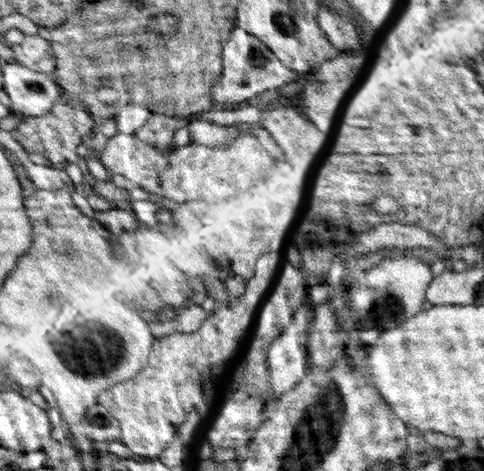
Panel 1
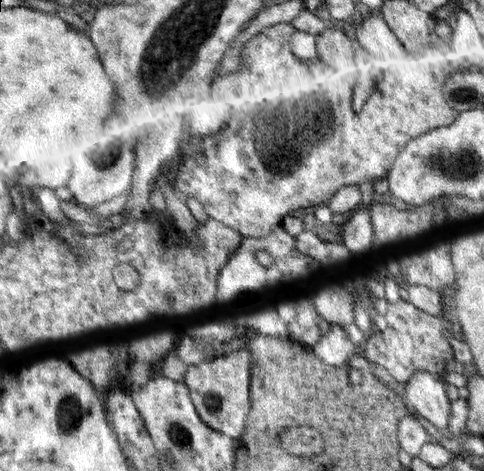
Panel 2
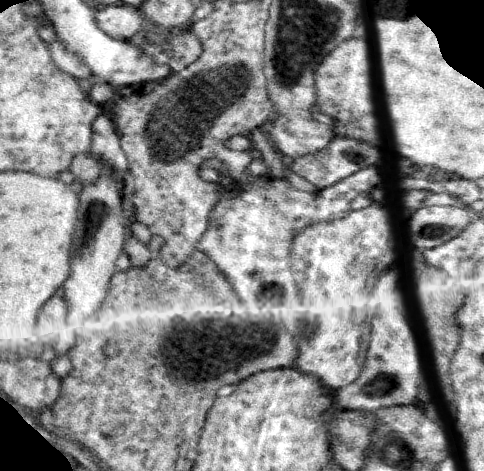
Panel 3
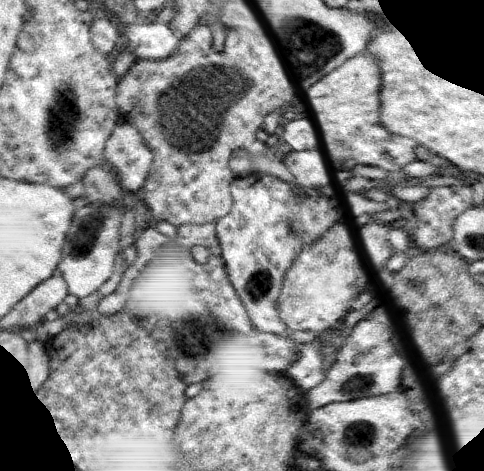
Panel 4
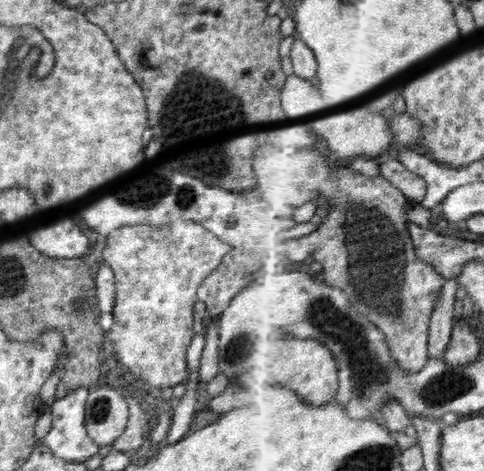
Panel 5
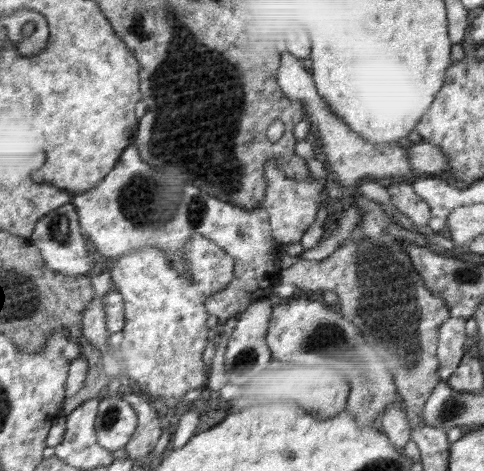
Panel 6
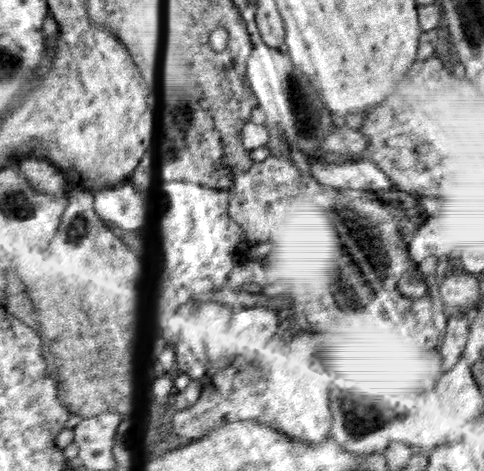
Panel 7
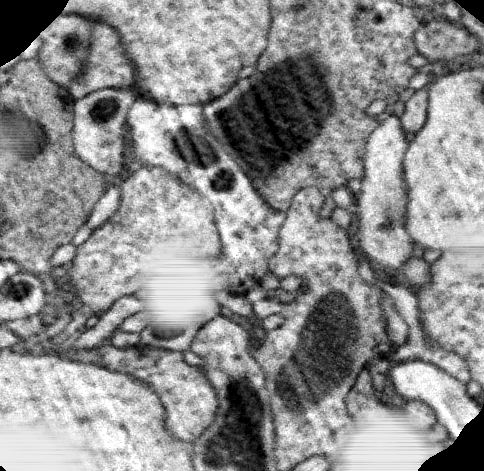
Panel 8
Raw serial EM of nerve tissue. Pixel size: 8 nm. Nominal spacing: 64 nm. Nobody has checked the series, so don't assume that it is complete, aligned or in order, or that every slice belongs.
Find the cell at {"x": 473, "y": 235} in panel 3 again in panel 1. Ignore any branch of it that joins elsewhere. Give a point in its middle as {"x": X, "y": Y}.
{"x": 34, "y": 53}

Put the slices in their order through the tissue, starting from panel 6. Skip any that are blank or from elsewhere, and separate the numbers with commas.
6, 5, 8, 3, 7, 4, 1, 2

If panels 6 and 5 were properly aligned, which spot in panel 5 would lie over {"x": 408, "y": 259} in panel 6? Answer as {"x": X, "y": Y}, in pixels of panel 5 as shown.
{"x": 400, "y": 229}

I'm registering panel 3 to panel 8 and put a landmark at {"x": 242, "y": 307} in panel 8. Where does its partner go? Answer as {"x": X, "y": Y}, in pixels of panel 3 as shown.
{"x": 264, "y": 162}

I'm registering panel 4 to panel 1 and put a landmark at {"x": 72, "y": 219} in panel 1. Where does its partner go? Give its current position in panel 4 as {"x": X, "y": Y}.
{"x": 369, "y": 156}

